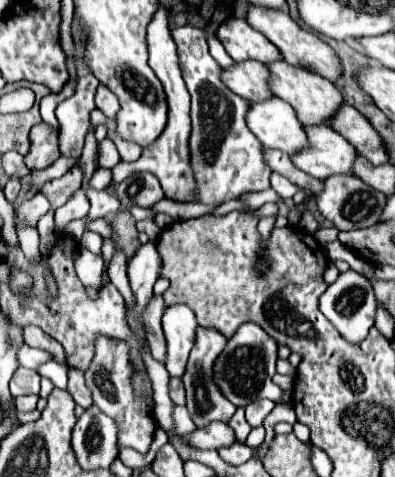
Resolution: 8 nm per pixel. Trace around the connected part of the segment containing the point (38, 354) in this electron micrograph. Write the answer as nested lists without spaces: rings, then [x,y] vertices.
[[[23,344],[19,348],[19,364],[25,366],[25,368],[31,368],[31,370],[37,370],[39,364],[45,364],[49,362],[51,356],[47,356],[47,352],[43,350],[37,350],[37,348],[29,348],[27,344]]]

